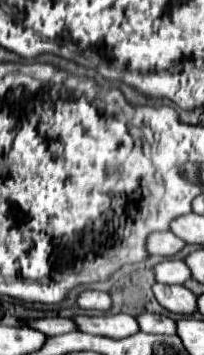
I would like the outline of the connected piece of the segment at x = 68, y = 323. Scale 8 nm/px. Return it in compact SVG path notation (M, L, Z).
M46 317L46 319L36 319L36 321L32 321L30 327L42 331L42 333L48 335L48 337L78 331L78 329L76 329L76 323L74 323L72 319L64 319L64 317Z

